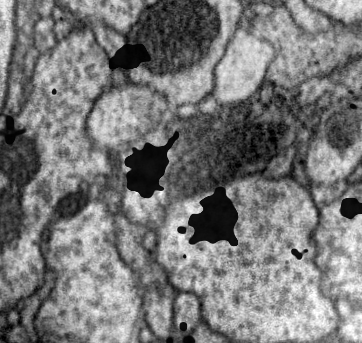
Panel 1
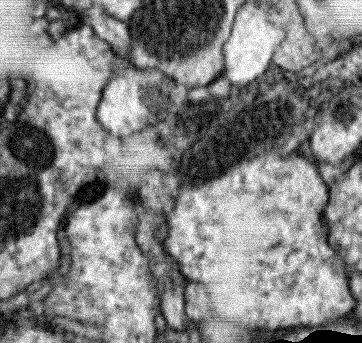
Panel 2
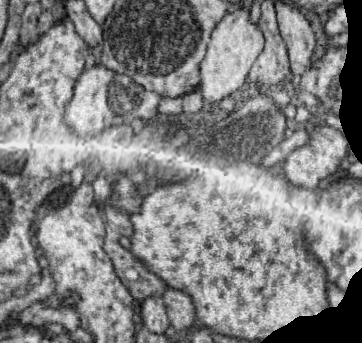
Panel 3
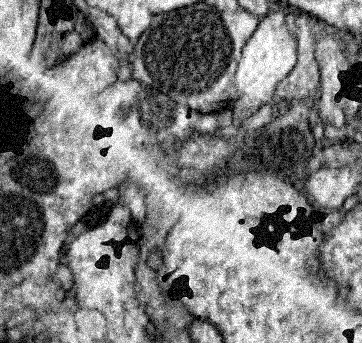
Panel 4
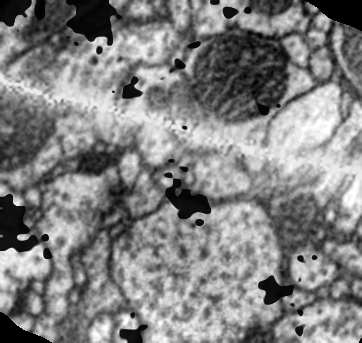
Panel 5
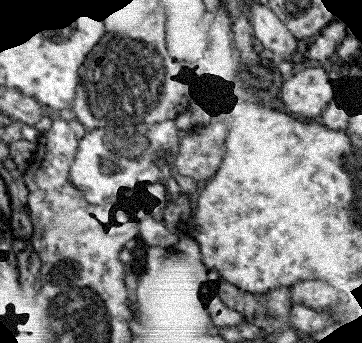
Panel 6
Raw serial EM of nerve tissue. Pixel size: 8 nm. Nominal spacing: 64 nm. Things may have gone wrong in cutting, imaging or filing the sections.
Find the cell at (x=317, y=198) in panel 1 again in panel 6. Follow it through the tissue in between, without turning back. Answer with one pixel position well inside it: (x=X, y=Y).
(x=336, y=116)

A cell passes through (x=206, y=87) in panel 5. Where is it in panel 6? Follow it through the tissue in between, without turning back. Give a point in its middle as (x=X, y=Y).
(x=129, y=78)

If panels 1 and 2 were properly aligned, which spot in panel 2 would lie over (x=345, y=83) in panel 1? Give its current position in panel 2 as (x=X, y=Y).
(x=349, y=67)

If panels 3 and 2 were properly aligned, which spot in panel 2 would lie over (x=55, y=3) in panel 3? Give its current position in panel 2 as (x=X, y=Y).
(x=67, y=13)

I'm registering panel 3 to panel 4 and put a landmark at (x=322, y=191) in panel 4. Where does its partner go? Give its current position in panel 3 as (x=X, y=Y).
(x=296, y=173)

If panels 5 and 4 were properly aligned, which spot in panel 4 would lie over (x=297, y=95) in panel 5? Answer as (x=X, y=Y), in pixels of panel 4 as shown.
(x=247, y=41)

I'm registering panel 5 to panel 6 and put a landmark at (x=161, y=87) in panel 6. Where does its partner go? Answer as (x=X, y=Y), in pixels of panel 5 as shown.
(x=247, y=116)

